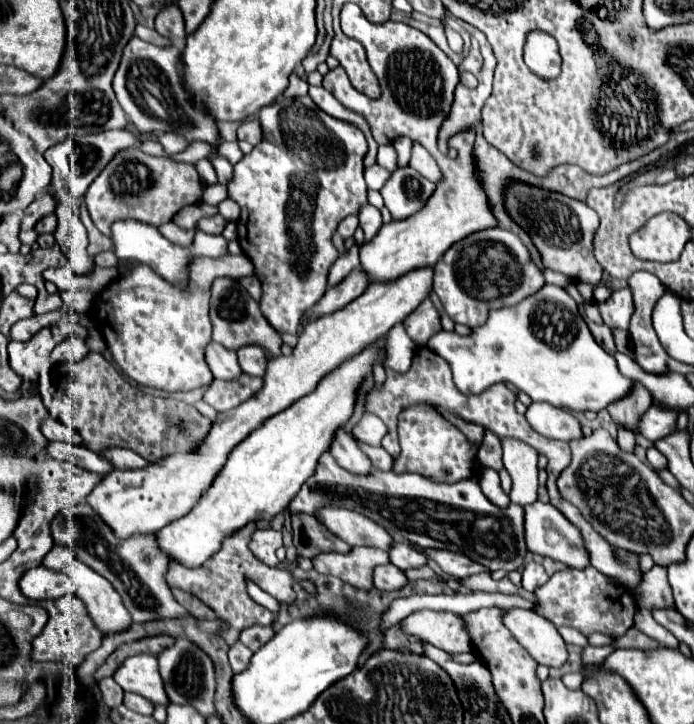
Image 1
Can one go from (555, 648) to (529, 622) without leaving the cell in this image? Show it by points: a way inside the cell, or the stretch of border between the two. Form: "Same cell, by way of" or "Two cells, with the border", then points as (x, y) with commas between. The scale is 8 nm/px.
Same cell, by way of (541, 636)

